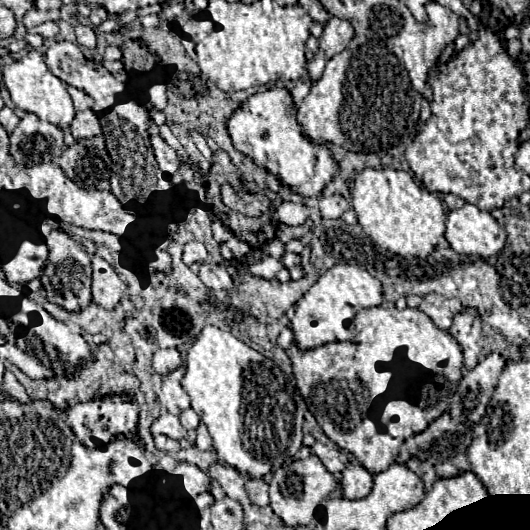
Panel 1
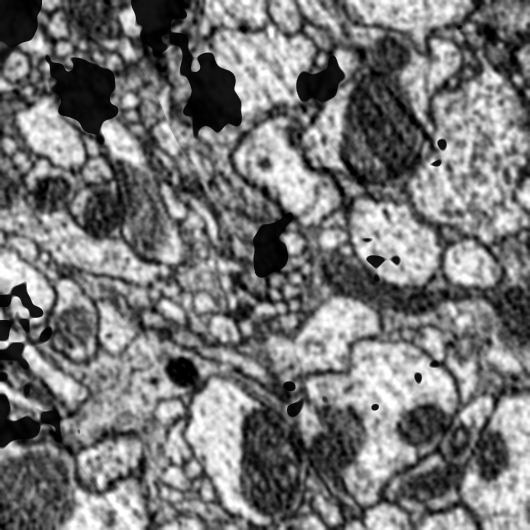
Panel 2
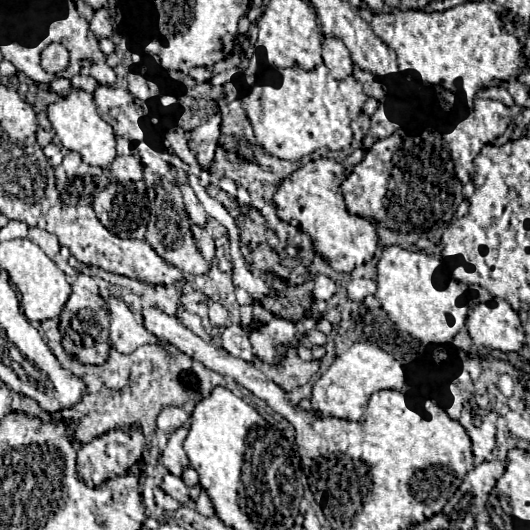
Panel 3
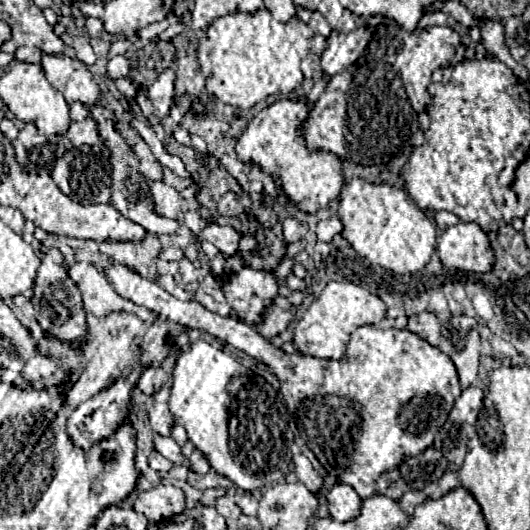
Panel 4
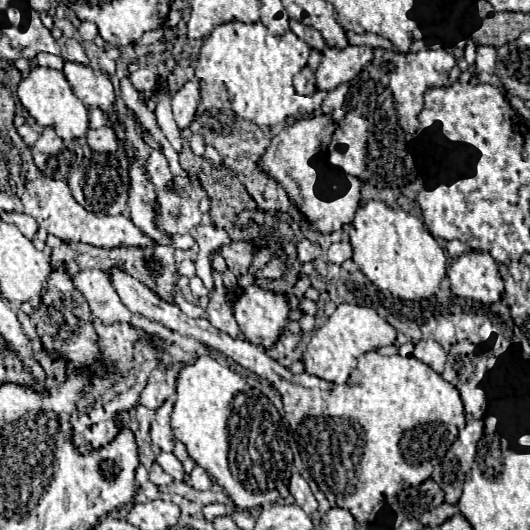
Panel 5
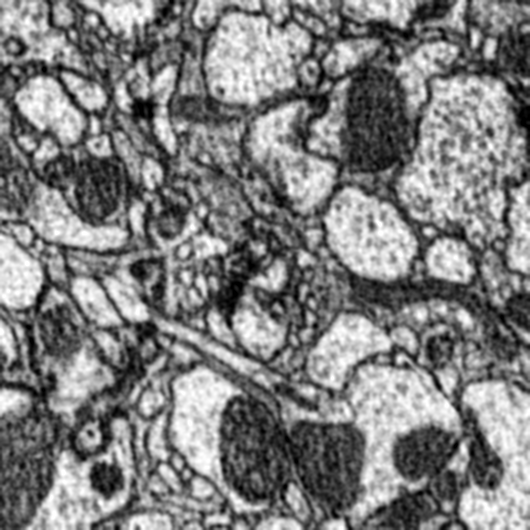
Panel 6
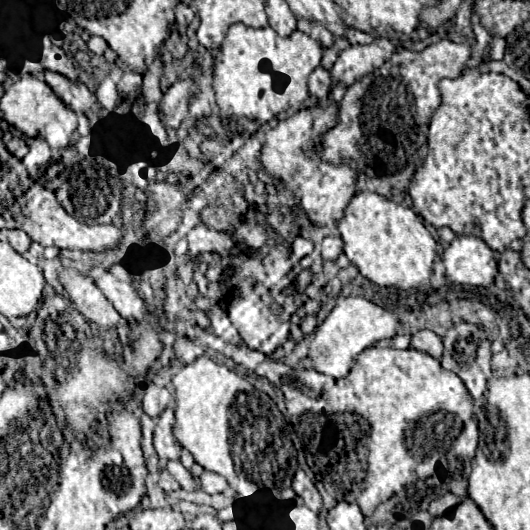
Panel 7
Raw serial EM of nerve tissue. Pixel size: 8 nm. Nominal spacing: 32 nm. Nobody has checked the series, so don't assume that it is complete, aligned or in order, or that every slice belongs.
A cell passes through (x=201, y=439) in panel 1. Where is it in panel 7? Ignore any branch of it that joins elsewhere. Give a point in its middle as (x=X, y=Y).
(x=212, y=483)

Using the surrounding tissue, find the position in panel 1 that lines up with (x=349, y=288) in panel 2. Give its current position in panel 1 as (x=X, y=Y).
(x=352, y=256)

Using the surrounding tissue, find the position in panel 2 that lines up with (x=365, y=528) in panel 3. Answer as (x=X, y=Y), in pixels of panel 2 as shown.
(x=361, y=477)

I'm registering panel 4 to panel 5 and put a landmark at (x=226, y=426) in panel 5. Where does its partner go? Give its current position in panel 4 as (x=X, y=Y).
(x=223, y=409)

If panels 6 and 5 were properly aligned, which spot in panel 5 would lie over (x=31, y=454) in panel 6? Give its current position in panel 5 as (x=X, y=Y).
(x=35, y=445)

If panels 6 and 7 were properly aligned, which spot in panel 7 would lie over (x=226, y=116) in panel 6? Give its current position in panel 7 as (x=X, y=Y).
(x=237, y=132)

